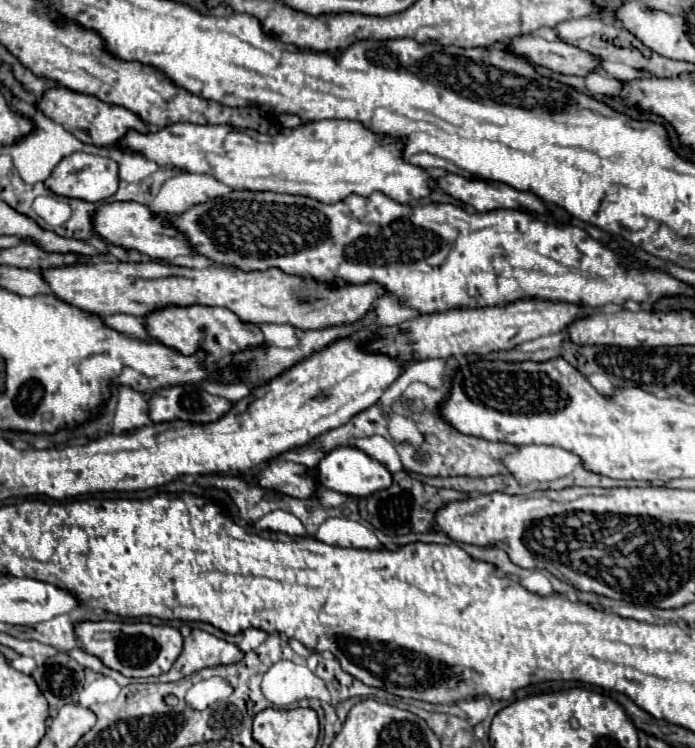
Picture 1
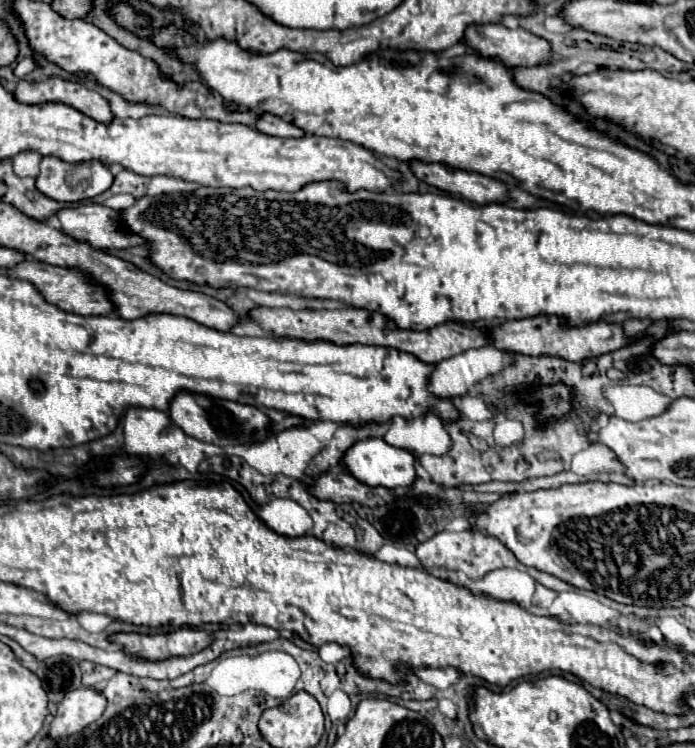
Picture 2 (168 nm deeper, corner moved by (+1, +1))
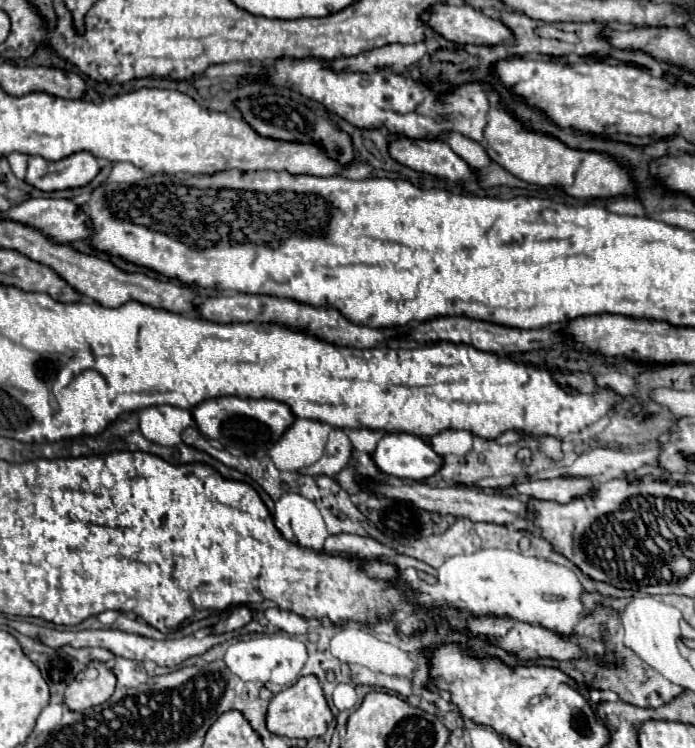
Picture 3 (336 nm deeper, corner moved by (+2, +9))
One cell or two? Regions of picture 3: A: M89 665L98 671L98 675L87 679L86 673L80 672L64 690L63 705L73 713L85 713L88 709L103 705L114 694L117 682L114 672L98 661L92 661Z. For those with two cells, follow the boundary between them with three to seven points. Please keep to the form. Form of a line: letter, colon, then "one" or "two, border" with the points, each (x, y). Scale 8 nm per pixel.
A: one

